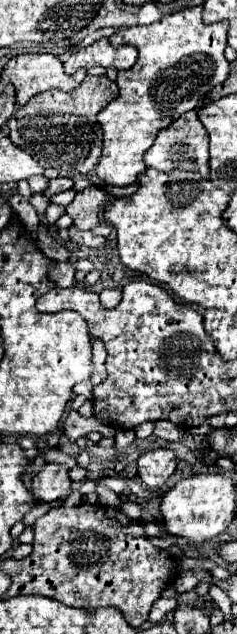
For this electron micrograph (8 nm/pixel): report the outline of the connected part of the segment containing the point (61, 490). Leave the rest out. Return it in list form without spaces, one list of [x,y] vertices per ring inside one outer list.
[[[45,463],[43,469],[33,477],[31,491],[37,503],[55,503],[65,499],[73,489],[73,481],[69,477],[69,467],[63,463]]]

